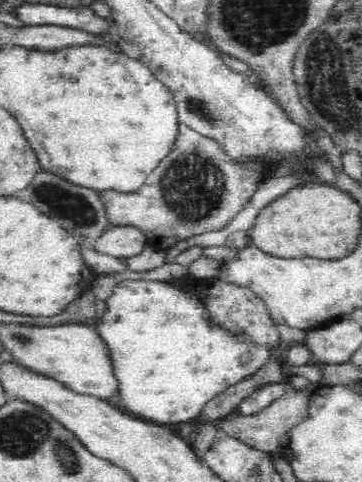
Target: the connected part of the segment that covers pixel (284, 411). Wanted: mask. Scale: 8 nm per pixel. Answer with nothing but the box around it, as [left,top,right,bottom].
[218,381,320,454]

